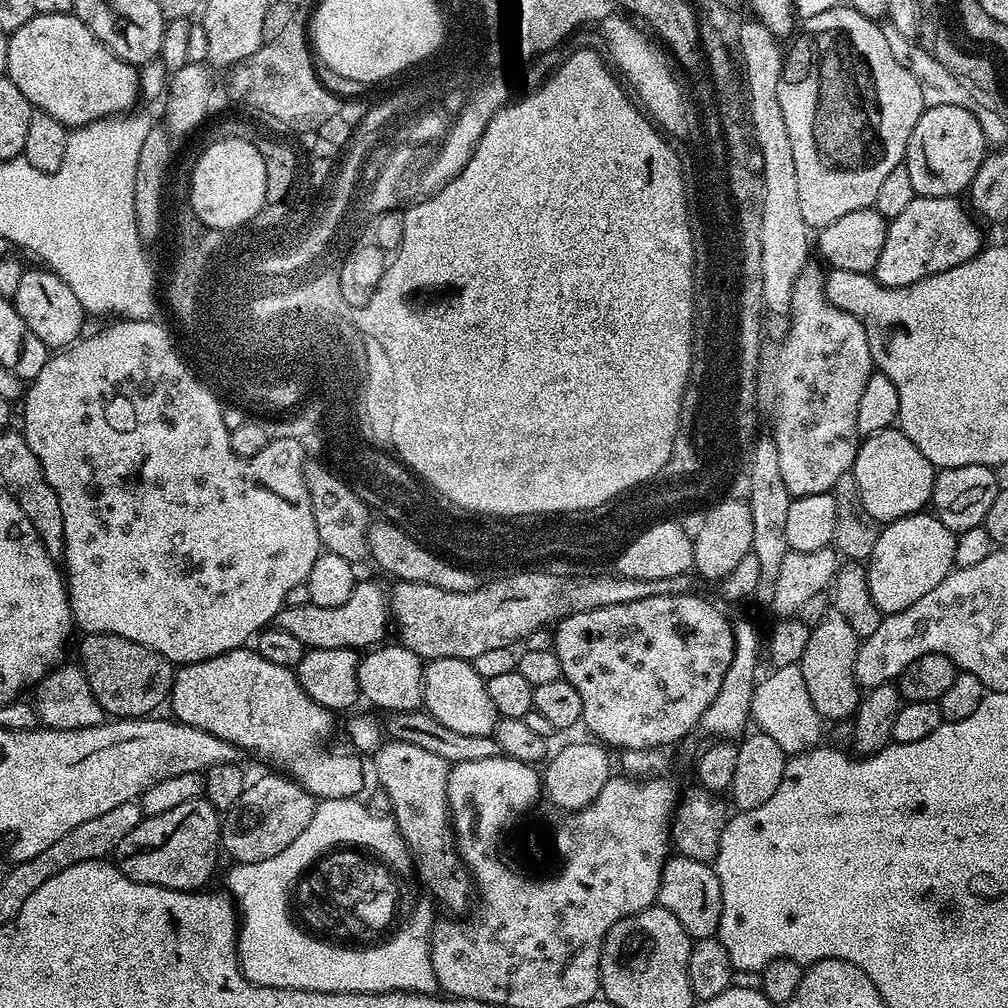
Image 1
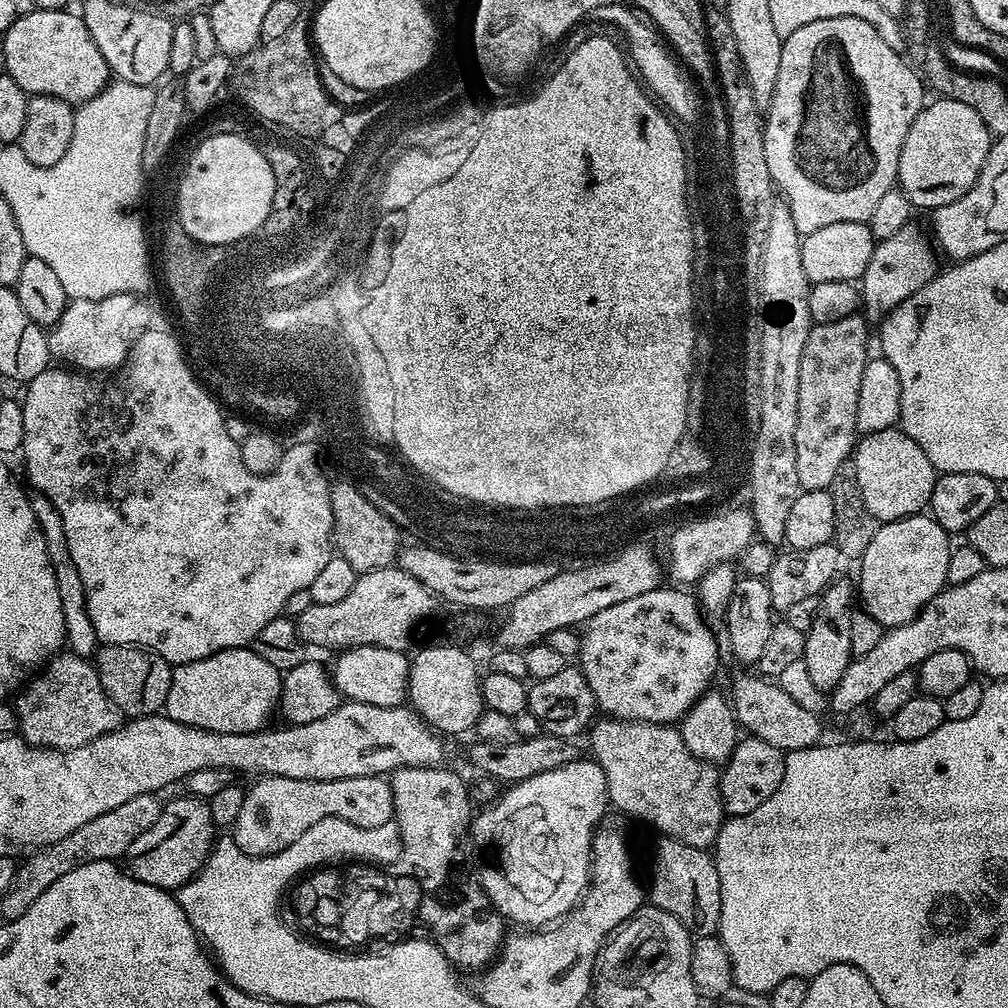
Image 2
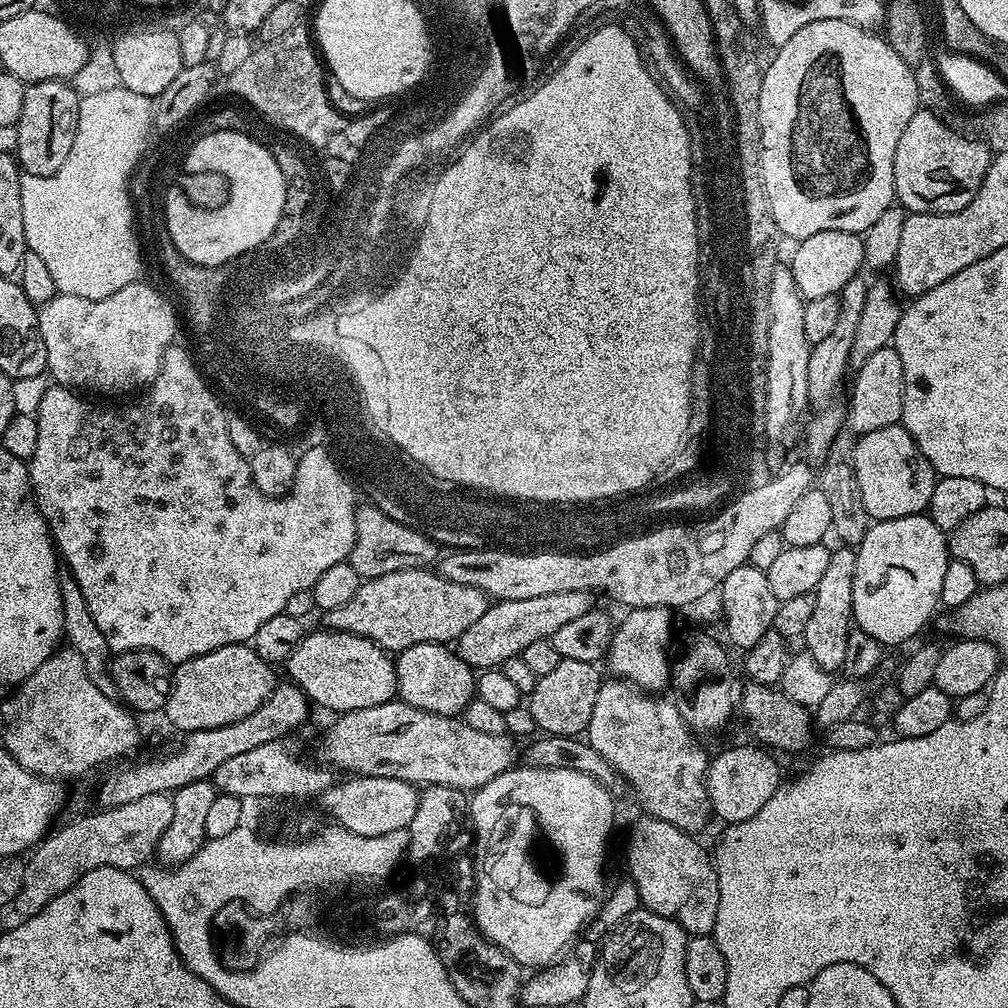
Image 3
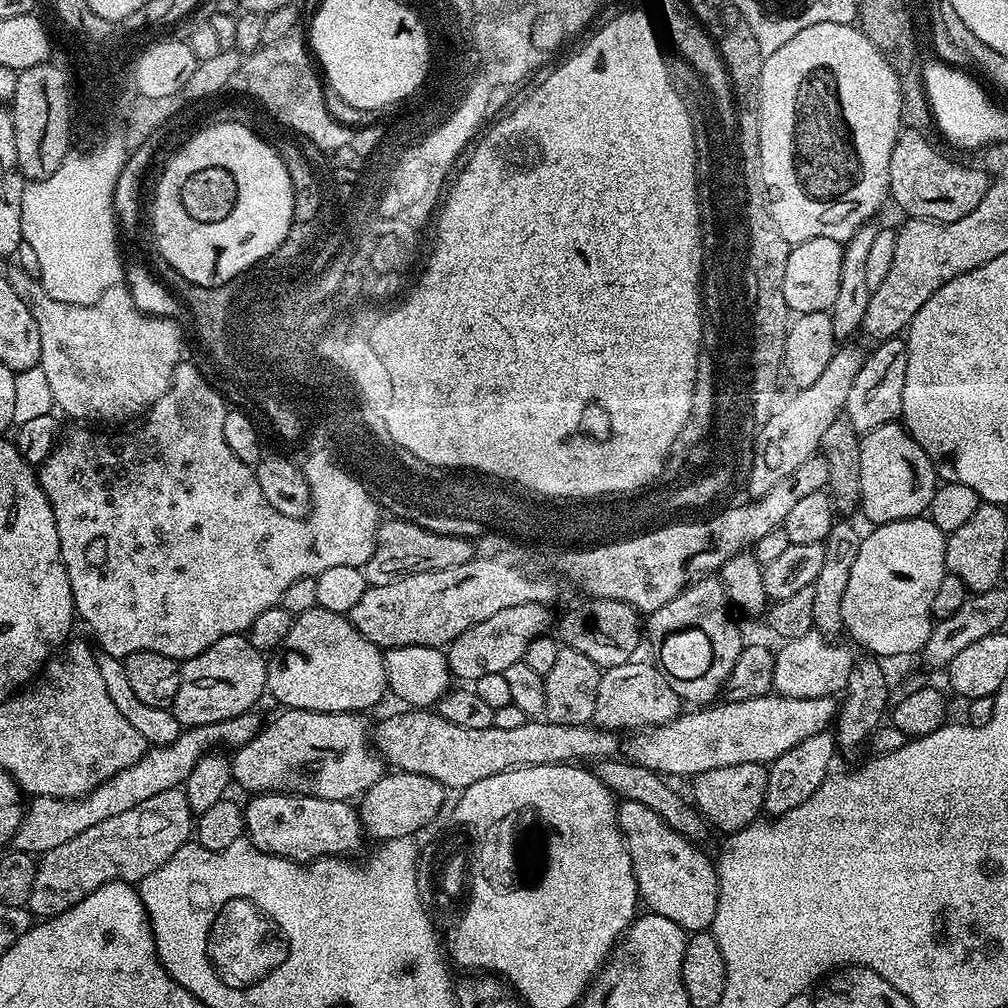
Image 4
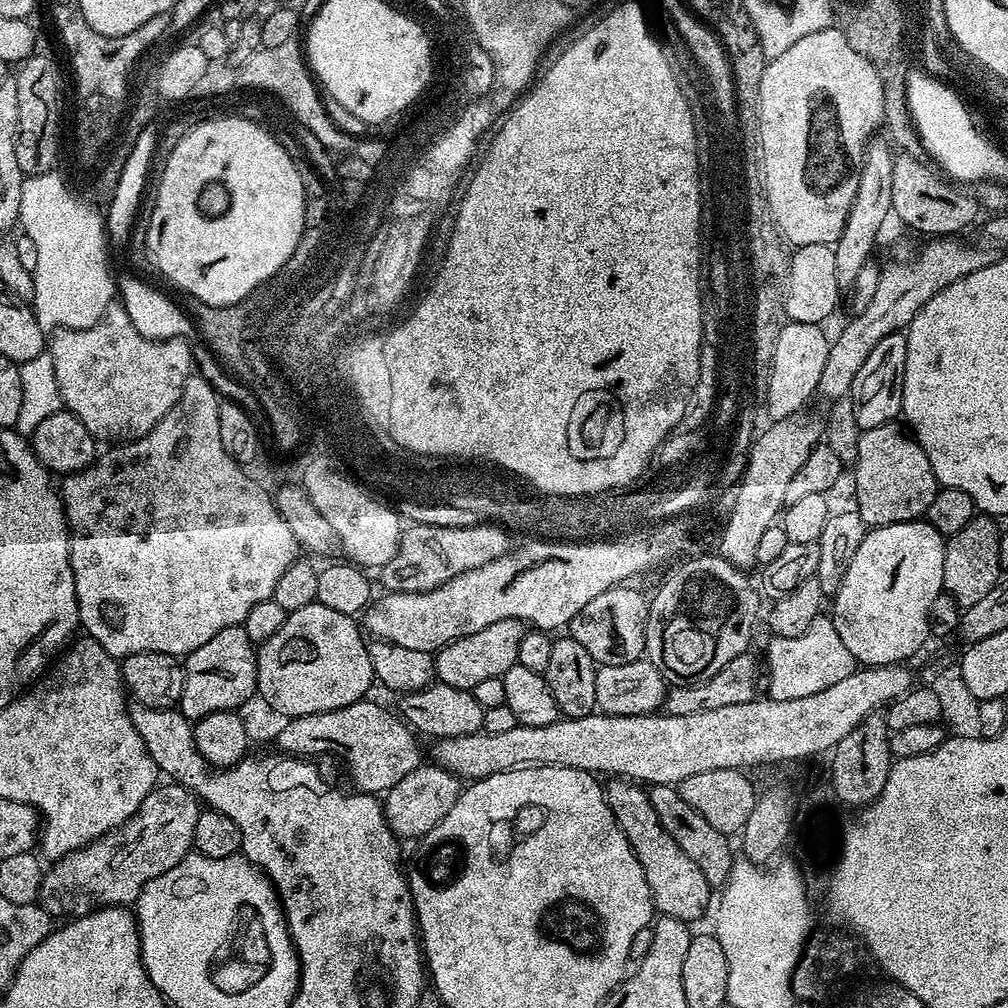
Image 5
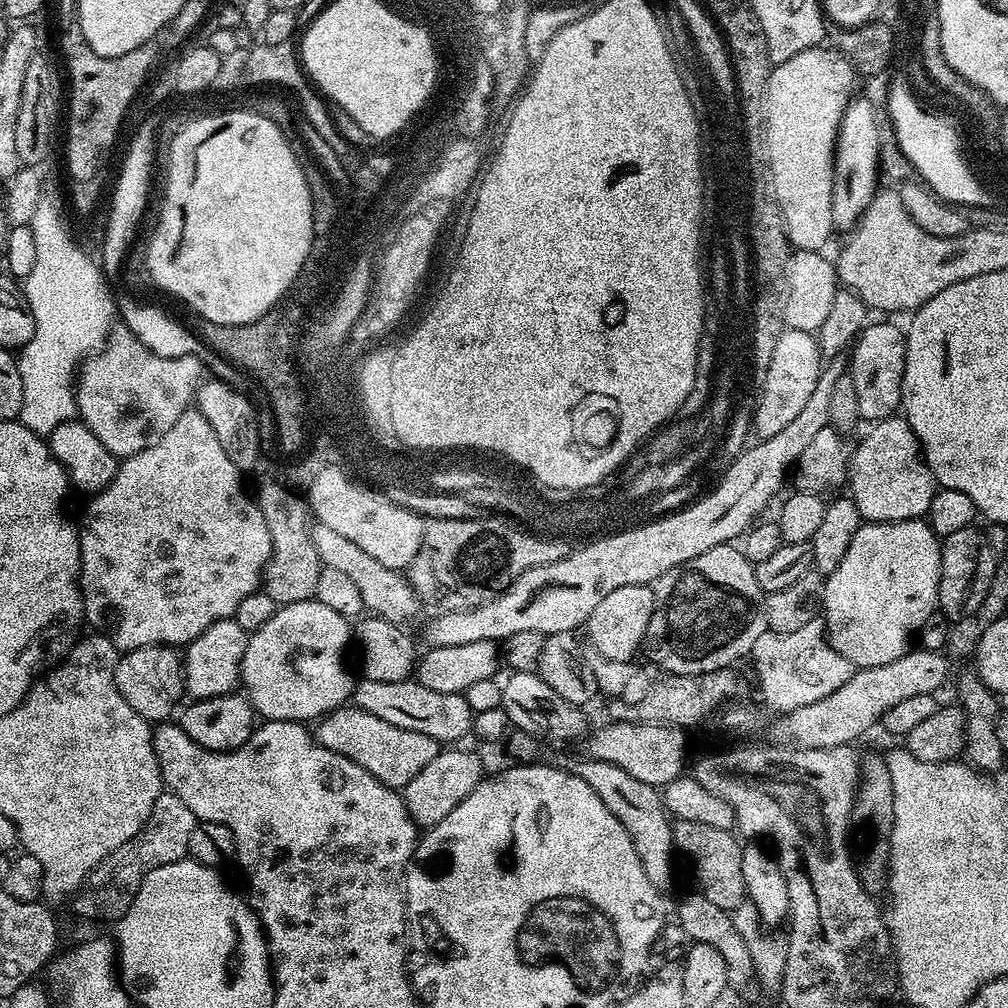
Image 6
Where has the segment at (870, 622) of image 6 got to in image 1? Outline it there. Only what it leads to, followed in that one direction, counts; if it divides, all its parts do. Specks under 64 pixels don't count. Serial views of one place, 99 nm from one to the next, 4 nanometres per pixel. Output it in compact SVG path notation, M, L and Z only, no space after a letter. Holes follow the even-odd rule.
M927 511L885 523L866 561L871 598L880 613L901 612L914 606L918 598L930 594L930 590L947 577L956 563L956 537L957 533Z

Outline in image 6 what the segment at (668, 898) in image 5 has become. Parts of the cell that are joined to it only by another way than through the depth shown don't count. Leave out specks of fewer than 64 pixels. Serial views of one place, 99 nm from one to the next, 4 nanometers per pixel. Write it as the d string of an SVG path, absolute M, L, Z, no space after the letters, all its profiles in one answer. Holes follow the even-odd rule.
M587 758L581 760L572 760L566 764L567 771L583 778L592 787L594 794L598 794L598 798L602 798L606 810L610 810L614 814L614 818L618 818L618 822L622 822L626 834L630 834L630 842L634 842L634 850L642 862L642 870L646 870L646 878L650 878L650 882L654 882L656 888L667 890L672 884L673 821L664 811L664 797L658 791L657 785L638 782L638 778L626 774L626 770L622 770L622 766L614 766L614 762L602 762L601 760L589 760Z

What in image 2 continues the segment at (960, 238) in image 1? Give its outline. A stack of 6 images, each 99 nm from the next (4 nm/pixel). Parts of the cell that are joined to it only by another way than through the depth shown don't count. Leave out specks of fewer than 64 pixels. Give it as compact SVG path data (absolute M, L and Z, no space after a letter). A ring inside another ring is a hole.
M916 222L902 226L898 234L890 234L890 238L879 241L874 254L870 254L870 262L866 265L864 275L858 281L863 315L869 321L879 322L899 304L906 302L910 294L922 290L926 282L936 277L936 256L938 257L938 252L929 233L925 229L923 232Z

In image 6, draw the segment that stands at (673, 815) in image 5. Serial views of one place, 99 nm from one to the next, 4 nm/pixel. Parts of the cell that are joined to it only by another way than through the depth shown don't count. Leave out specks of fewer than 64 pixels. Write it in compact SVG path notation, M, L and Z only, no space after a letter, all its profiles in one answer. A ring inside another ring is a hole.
M676 820L672 826L672 843L675 851L680 852L692 863L692 872L701 884L702 893L706 898L720 906L729 914L746 900L746 878L742 878L742 854L744 853L741 841L735 831L706 826L702 822L686 822Z

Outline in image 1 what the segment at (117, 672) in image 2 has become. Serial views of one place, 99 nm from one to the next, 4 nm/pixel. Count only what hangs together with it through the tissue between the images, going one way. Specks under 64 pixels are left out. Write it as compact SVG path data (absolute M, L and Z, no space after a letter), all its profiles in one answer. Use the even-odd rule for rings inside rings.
M88 634L80 644L78 663L83 668L86 678L90 682L90 690L94 690L94 698L104 707L105 713L112 718L144 718L160 703L169 699L172 691L174 665L162 654L142 646L138 642L130 642L114 634Z

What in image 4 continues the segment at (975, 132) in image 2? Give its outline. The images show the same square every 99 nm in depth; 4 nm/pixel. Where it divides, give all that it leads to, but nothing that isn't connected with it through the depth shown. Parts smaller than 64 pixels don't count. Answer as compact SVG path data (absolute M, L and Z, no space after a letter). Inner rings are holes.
M904 130L894 142L888 179L891 199L896 199L897 206L912 218L941 220L944 224L966 218L966 214L970 214L970 210L982 202L990 177L981 169L967 163L959 164L958 161L943 156L928 138L923 132Z

